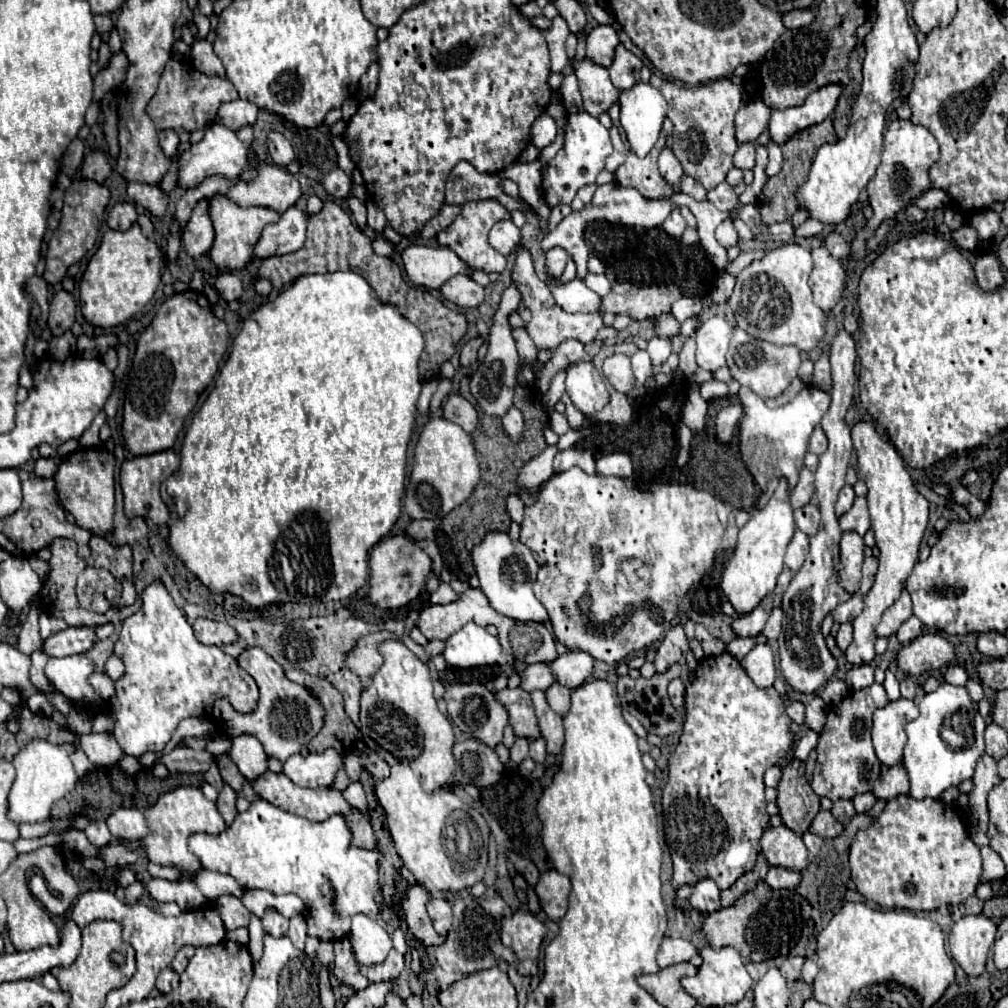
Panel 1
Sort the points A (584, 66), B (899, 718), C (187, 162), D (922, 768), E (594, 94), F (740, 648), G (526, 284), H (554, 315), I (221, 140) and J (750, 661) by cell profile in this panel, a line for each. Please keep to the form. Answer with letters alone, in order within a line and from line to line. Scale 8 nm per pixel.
A E
B
C I
D
F
G H
J

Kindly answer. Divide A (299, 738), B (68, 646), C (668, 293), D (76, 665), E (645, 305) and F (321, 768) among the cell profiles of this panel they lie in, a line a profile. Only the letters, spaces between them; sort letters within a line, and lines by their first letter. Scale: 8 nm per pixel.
A
B
C E
D
F

